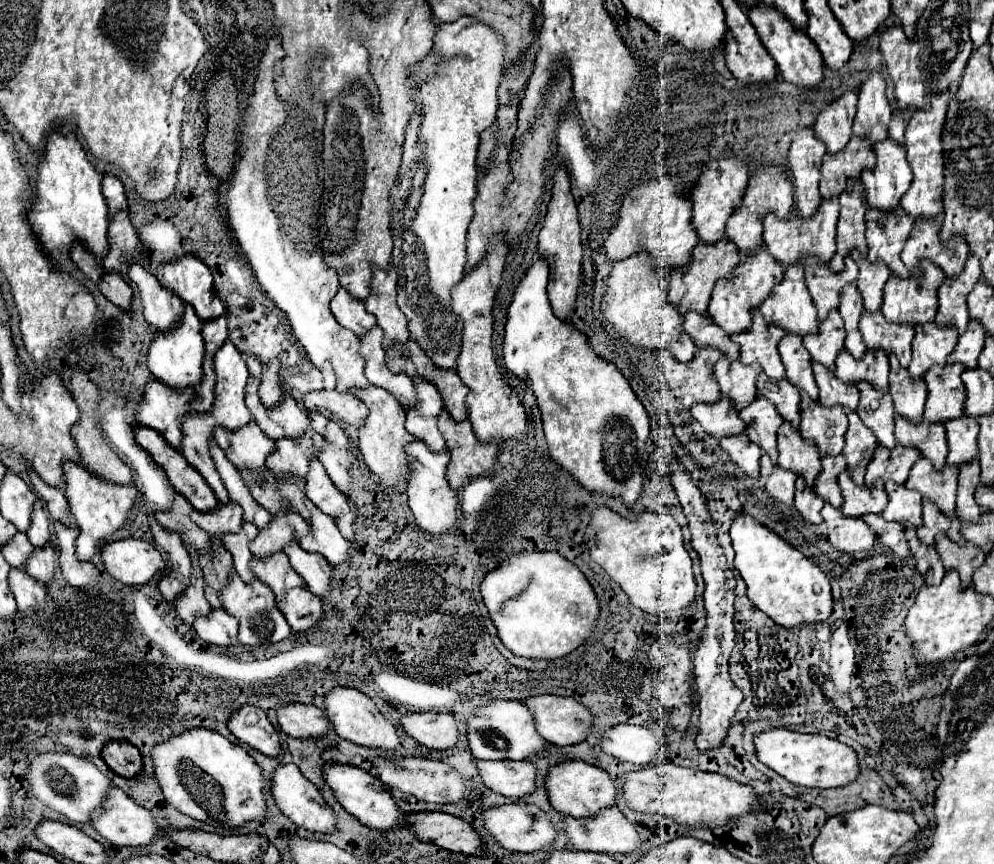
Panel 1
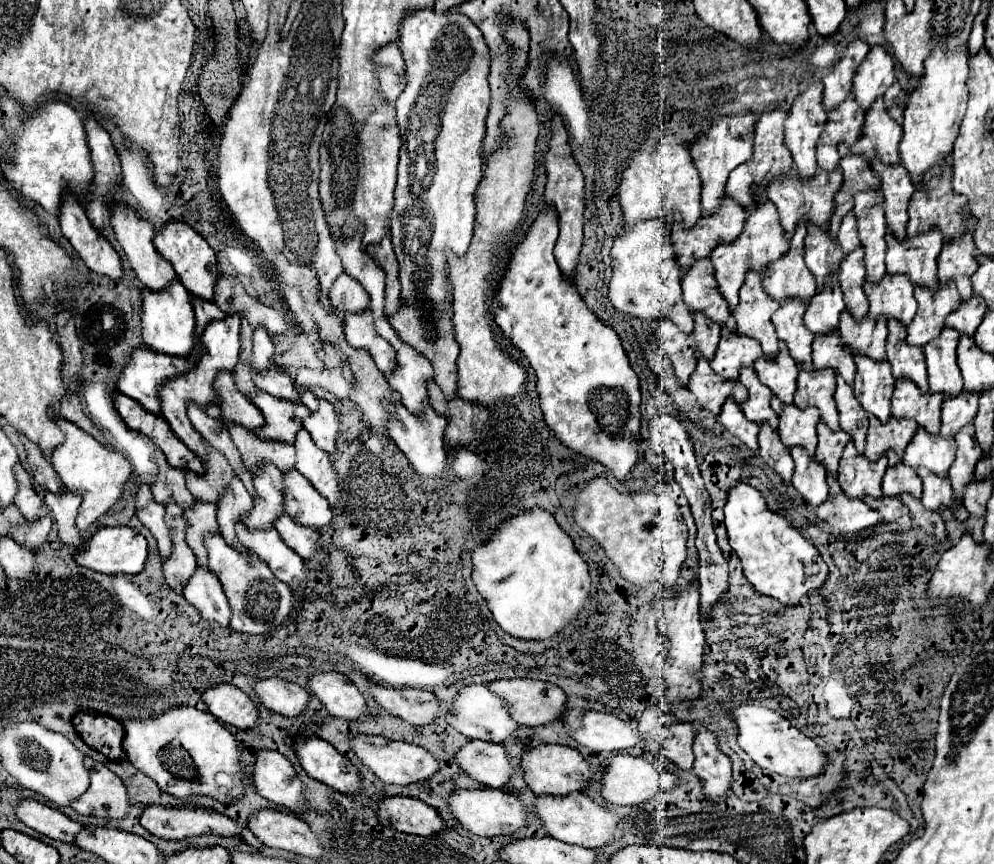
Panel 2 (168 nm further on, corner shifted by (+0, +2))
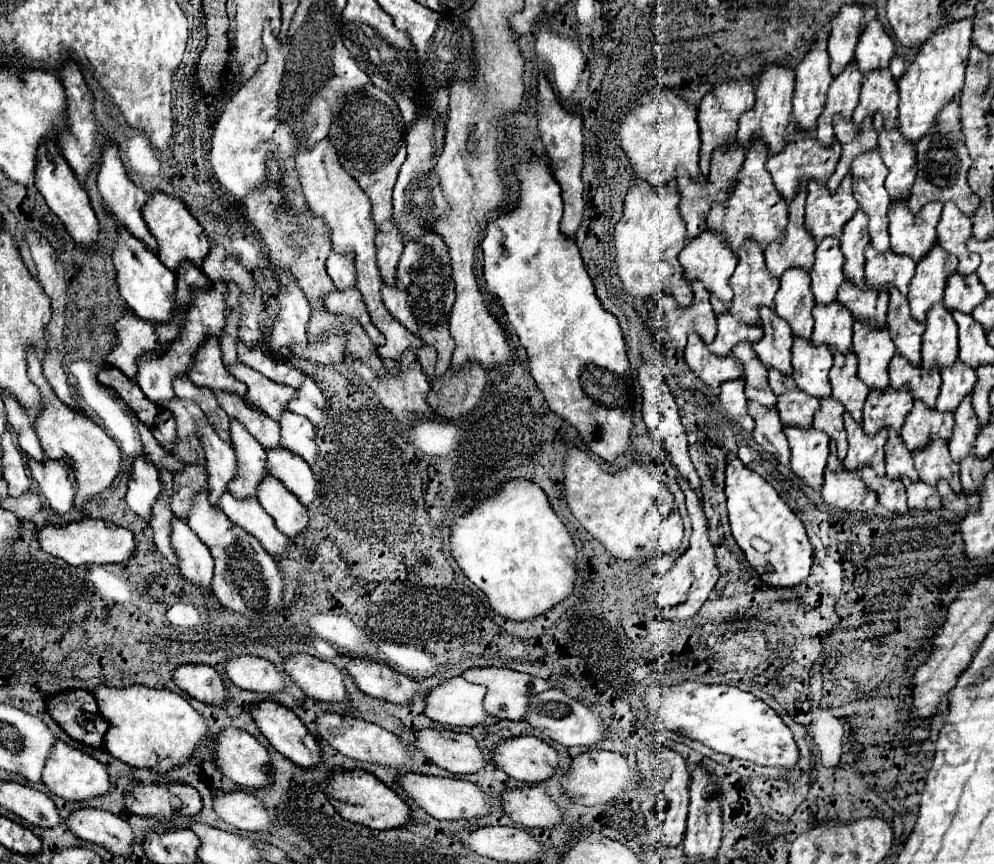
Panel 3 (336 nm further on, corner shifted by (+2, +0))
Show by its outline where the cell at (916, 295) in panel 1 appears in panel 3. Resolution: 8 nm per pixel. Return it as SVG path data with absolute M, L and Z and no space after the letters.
M892 199L890 217L890 247L900 255L920 261L936 241L936 223L940 221L942 203L928 203L918 213L908 209L908 201Z

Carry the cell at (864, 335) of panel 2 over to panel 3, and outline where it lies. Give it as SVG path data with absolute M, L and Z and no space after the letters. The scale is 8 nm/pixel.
M844 279L844 283L840 285L838 291L838 301L848 307L852 311L854 317L864 319L868 323L874 325L884 325L884 313L886 311L878 311L878 291L872 287L856 287L852 283L852 279Z

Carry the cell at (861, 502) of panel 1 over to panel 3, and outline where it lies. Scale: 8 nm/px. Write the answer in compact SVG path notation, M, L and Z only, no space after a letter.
M848 411L844 413L844 427L848 433L848 455L844 467L852 473L860 473L864 465L872 465L874 471L884 475L884 443L888 439L888 429L880 429L876 435L866 435L862 425L858 425Z

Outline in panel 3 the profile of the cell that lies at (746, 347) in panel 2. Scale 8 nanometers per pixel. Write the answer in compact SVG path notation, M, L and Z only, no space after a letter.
M712 297L712 305L714 305L714 311L718 317L718 335L710 343L710 351L714 355L728 355L740 339L748 339L750 343L756 343L760 339L760 335L762 335L760 325L750 325L750 323L734 319L730 315L728 307L714 297Z

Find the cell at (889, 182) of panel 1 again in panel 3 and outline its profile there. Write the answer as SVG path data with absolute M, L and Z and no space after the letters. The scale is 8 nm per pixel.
M890 69L870 71L862 77L860 103L852 115L852 121L860 125L866 117L872 117L876 111L880 111L884 115L884 125L892 129L898 117L898 101L898 85Z

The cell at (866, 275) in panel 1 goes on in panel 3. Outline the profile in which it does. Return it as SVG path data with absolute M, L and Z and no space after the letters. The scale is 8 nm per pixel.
M878 149L860 153L852 163L854 195L860 209L870 217L870 241L878 251L890 247L888 235L888 207L890 195L884 187L888 169L880 157Z

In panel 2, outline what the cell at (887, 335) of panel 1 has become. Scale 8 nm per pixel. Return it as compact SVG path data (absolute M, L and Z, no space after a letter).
M882 277L878 285L870 285L870 281L864 283L864 293L870 301L870 319L886 317L896 319L904 327L908 327L916 315L916 299L912 295L912 285L906 281L906 277Z

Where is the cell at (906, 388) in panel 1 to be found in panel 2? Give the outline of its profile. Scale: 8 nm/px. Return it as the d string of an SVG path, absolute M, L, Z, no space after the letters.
M888 321L886 359L892 365L892 375L896 379L910 379L922 393L928 391L924 351L910 349L910 345L906 345L906 329L902 329L898 321Z

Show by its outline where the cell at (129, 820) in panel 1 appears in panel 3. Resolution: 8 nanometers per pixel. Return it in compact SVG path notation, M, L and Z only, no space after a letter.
M56 739L56 743L52 745L52 751L44 763L42 769L42 783L56 793L62 799L68 801L84 801L86 797L98 797L98 795L106 795L110 791L110 777L104 769L104 765L100 765L94 757L90 757L88 753L82 753L70 745L66 745L64 741Z

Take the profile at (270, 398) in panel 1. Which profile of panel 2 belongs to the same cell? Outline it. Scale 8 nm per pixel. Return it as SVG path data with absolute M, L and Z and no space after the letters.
M256 329L254 331L254 349L252 349L252 367L258 373L266 373L274 365L274 355L276 355L276 349L270 337L266 335L266 331Z

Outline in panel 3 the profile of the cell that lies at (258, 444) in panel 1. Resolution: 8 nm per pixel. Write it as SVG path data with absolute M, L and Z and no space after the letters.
M208 337L208 341L202 343L202 347L198 347L194 359L196 361L192 363L190 373L188 373L188 377L192 379L194 385L208 387L212 391L214 389L226 389L226 391L238 393L242 397L246 395L244 383L234 379L234 375L230 375L228 369L224 367L216 337Z

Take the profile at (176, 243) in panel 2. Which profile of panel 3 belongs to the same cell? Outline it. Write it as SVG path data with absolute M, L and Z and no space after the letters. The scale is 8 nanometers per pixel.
M156 191L146 201L146 205L142 209L142 217L144 217L146 225L150 227L150 233L156 237L156 241L158 241L158 257L168 269L176 271L176 267L182 261L192 261L192 263L196 263L200 267L200 263L208 255L210 243L208 243L208 239L204 235L202 225L196 221L196 217L190 215L190 211L188 211L188 207L186 207L186 203L182 199L176 199L172 195Z

